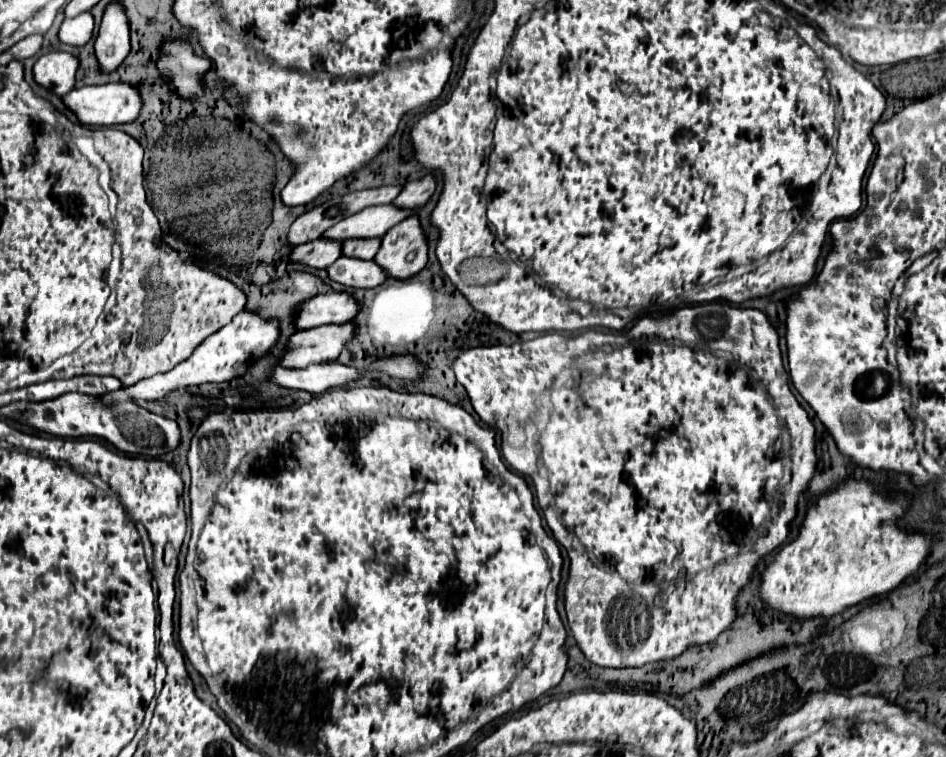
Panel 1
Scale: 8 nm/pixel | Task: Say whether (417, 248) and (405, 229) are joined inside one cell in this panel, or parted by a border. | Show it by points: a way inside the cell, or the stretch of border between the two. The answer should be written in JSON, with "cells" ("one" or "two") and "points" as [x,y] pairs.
{"cells":"one","points":[[417,237]]}

